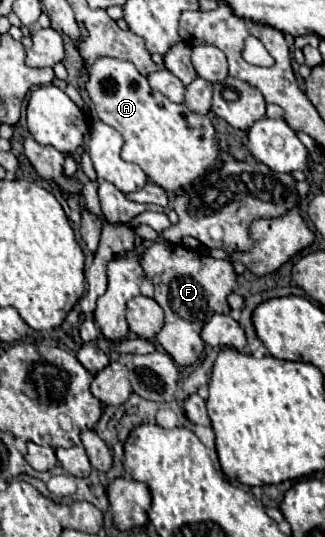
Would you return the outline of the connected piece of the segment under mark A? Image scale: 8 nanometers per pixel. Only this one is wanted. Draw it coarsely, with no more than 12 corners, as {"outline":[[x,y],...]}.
{"outline":[[102,56],[84,88],[122,160],[178,190],[214,164],[210,120]]}

